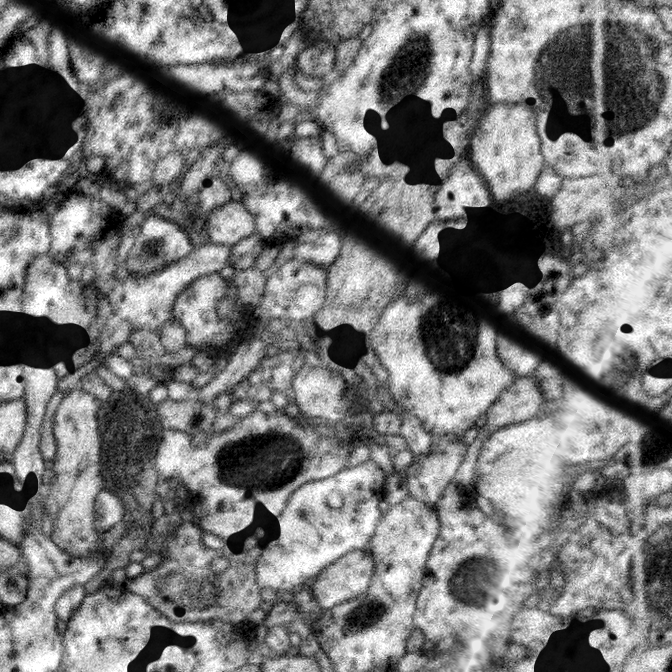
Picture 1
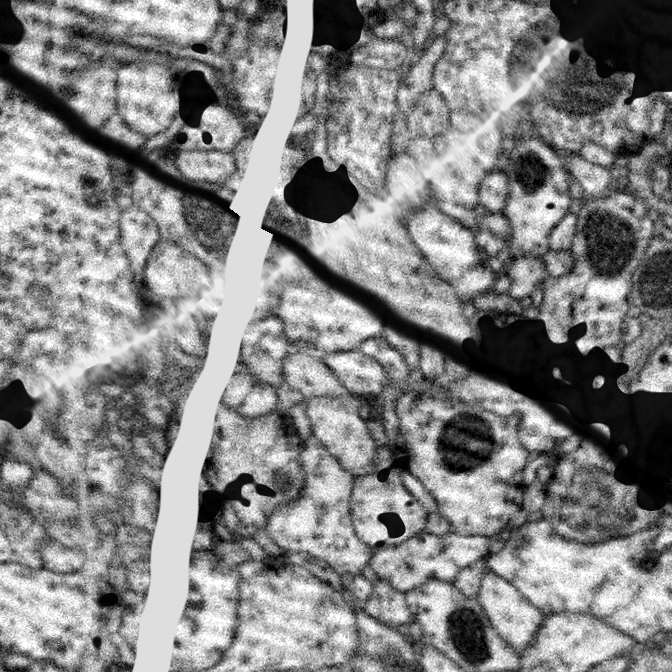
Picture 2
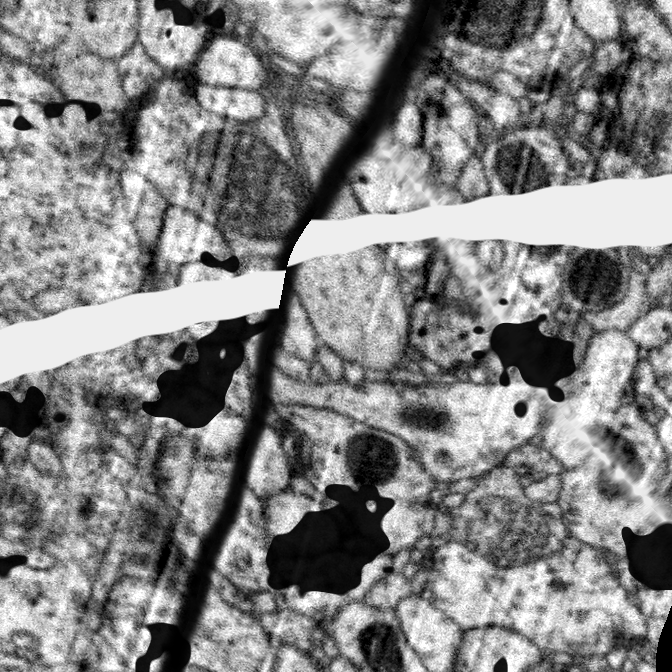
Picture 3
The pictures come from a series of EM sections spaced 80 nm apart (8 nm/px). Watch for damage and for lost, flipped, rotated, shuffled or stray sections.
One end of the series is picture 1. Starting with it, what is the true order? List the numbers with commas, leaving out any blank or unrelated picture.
1, 3, 2

